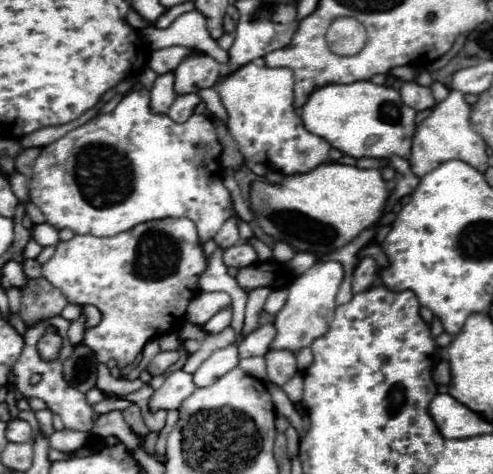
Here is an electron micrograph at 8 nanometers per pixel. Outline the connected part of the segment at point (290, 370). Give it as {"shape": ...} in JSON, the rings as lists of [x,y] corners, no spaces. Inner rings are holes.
{"shape":[[[269,351],[265,359],[269,381],[279,387],[283,387],[297,373],[297,361],[291,351]]]}

